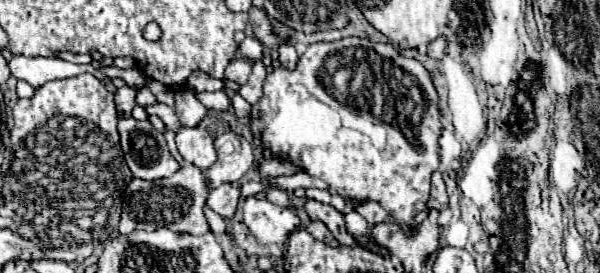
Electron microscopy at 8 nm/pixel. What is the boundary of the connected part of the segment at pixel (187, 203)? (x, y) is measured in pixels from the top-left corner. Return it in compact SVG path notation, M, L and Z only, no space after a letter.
M187 162L177 174L169 178L161 178L153 182L133 178L123 196L123 214L119 222L119 232L129 234L131 230L157 230L163 226L167 226L173 232L187 232L195 236L209 232L209 224L203 214L203 206L209 196L207 184L209 180L205 172Z

